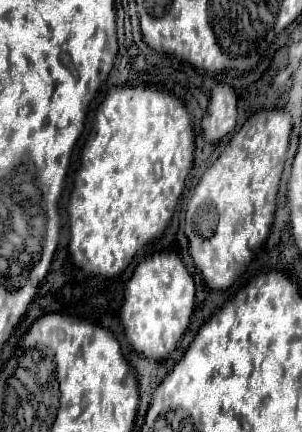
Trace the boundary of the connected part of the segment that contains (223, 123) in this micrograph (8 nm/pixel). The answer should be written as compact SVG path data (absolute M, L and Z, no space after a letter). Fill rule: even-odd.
M217 85L211 91L207 115L201 121L205 139L215 143L225 137L237 123L237 95L229 85Z

